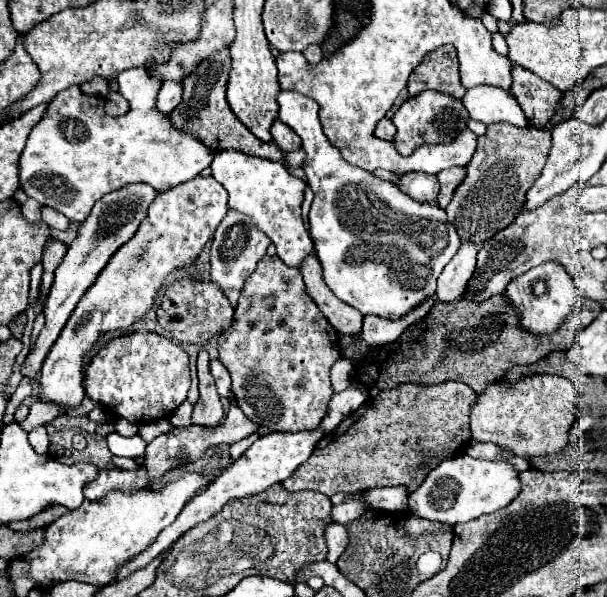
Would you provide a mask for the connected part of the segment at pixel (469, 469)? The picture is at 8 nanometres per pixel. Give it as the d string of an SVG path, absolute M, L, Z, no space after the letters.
M460 455L444 459L438 467L434 467L426 475L424 483L410 495L410 513L416 513L418 517L424 519L448 521L456 525L506 507L518 493L520 493L518 473L512 469L510 463L484 461Z

